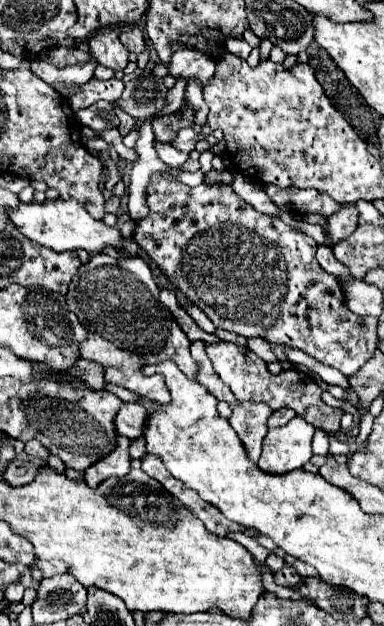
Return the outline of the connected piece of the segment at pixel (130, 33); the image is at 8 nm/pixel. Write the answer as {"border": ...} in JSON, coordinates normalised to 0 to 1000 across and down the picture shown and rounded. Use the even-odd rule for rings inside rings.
{"border":[[[318,45],[313,48],[313,67],[333,77],[333,83],[344,86],[365,86],[375,83],[375,73],[380,73],[380,64],[375,64],[375,54],[365,45]]]}

